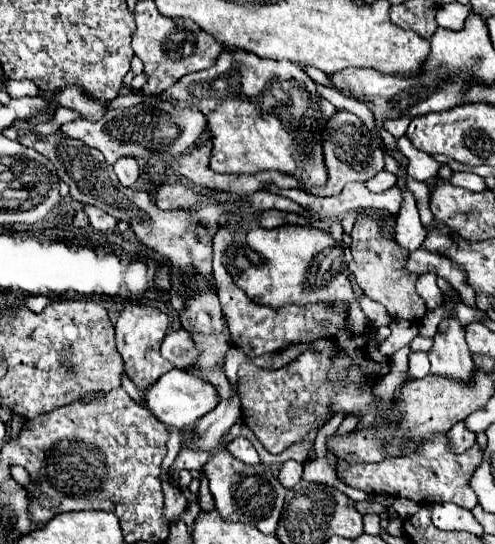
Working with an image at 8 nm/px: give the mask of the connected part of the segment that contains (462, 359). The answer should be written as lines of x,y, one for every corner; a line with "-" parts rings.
443,320
433,338
433,348
427,352
431,360
429,374
453,378
455,382
469,384
475,378
475,364
465,342
465,328
455,320

